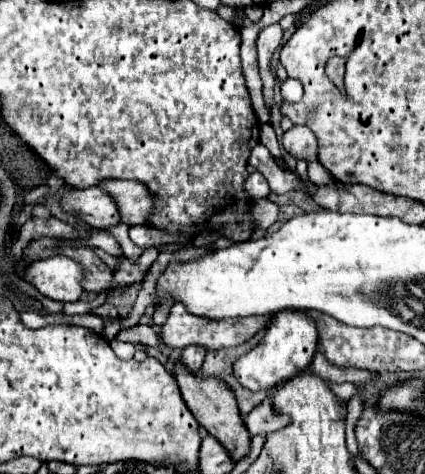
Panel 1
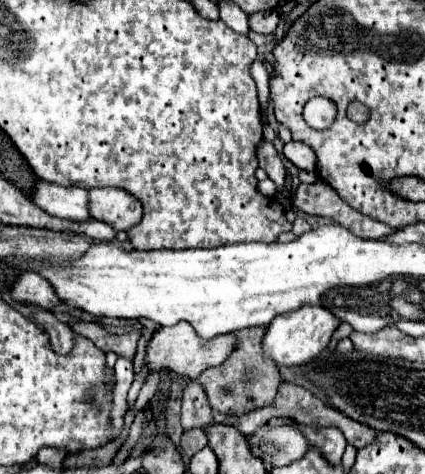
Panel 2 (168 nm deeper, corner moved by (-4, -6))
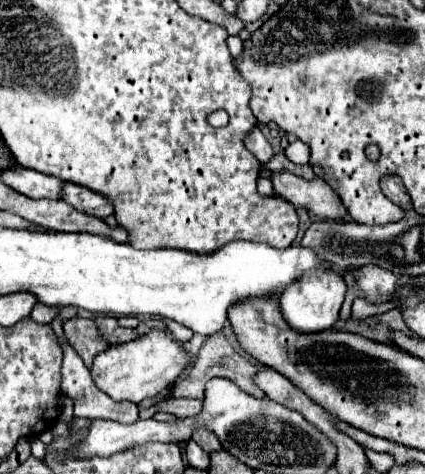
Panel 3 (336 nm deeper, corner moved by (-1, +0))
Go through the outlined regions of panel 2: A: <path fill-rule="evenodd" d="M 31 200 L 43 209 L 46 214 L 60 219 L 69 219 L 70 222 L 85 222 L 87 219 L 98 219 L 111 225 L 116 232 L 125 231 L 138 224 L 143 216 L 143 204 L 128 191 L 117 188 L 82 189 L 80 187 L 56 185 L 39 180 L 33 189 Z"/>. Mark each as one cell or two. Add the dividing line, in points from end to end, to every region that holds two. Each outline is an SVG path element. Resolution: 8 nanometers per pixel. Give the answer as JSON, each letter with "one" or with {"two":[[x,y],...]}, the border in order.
{"A":{"two":[[88,190],[88,210],[91,217]]}}

